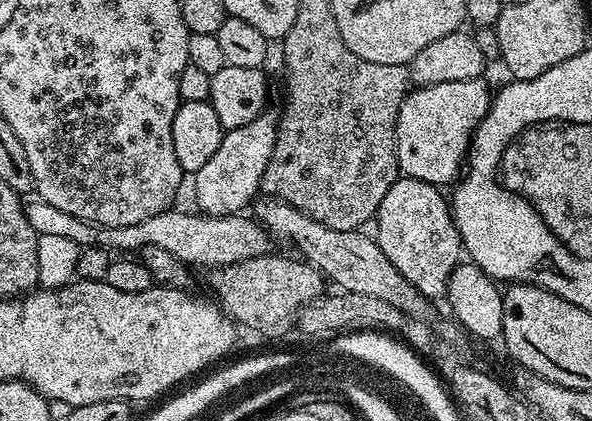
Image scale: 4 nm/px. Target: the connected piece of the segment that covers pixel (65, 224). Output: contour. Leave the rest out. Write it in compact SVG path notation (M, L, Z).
M38 199L32 201L24 206L24 211L31 227L39 236L66 237L85 249L87 247L99 247L119 251L115 253L135 253L147 247L153 247L171 253L173 257L188 267L193 267L195 264L203 266L203 269L210 269L266 255L272 250L271 245L273 246L270 233L259 224L258 220L249 219L244 214L208 217L206 214L195 211L187 213L177 211L178 209L170 209L132 226L105 227L77 219L76 216L68 215L65 211L60 211L57 207L44 201Z

